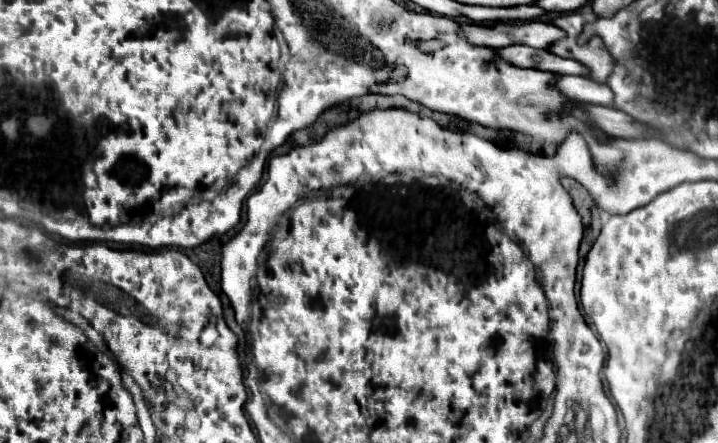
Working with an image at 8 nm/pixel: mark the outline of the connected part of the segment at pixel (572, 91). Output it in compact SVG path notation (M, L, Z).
M561 75L557 85L565 95L579 103L603 105L613 107L613 91L605 83L597 83L591 77L575 77L575 75Z

